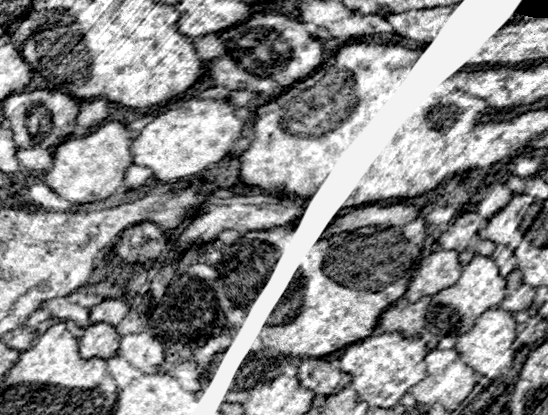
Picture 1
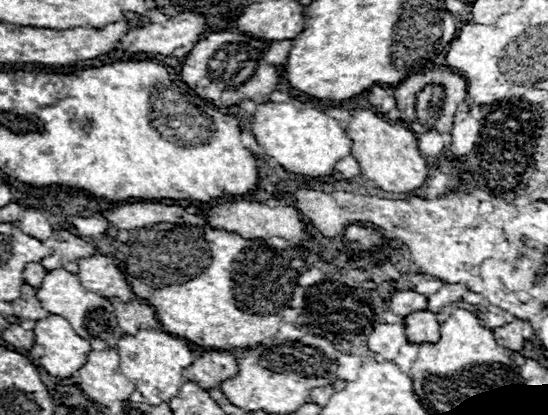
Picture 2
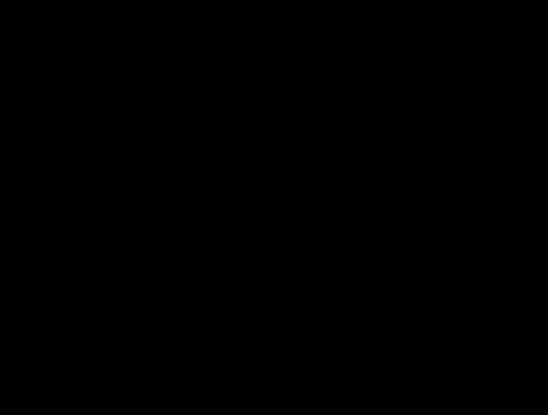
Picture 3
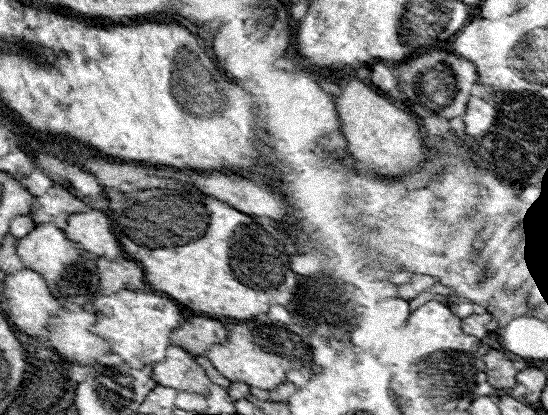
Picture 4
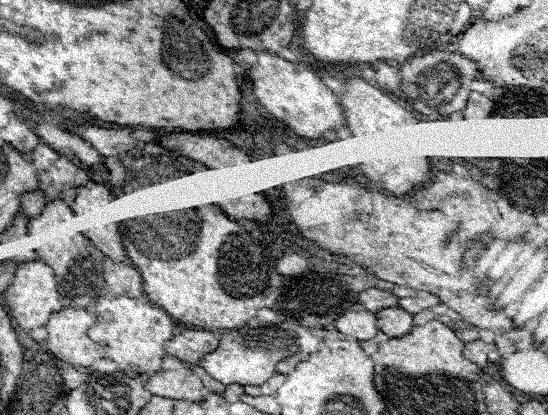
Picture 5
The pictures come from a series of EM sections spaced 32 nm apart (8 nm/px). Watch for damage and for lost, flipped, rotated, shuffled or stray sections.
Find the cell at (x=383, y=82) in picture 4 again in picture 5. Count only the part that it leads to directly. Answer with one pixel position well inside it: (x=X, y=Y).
(x=386, y=77)

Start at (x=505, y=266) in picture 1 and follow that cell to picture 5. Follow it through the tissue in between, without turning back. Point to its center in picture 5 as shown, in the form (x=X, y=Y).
(x=32, y=203)

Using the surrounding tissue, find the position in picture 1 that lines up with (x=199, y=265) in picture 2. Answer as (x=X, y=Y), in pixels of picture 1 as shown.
(x=333, y=273)

